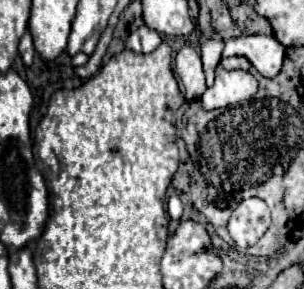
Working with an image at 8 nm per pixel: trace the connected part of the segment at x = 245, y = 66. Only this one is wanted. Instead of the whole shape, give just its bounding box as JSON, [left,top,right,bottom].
[220,56,258,76]

